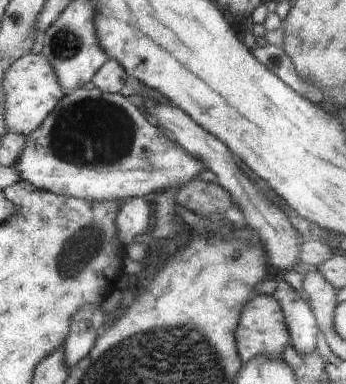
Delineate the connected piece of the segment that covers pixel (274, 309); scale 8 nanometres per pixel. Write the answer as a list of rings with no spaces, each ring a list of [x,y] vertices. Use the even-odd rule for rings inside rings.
[[[259,294],[244,309],[244,317],[237,330],[238,346],[245,365],[259,356],[267,356],[272,360],[284,360],[288,345],[292,343],[288,319],[284,307],[275,295]]]

